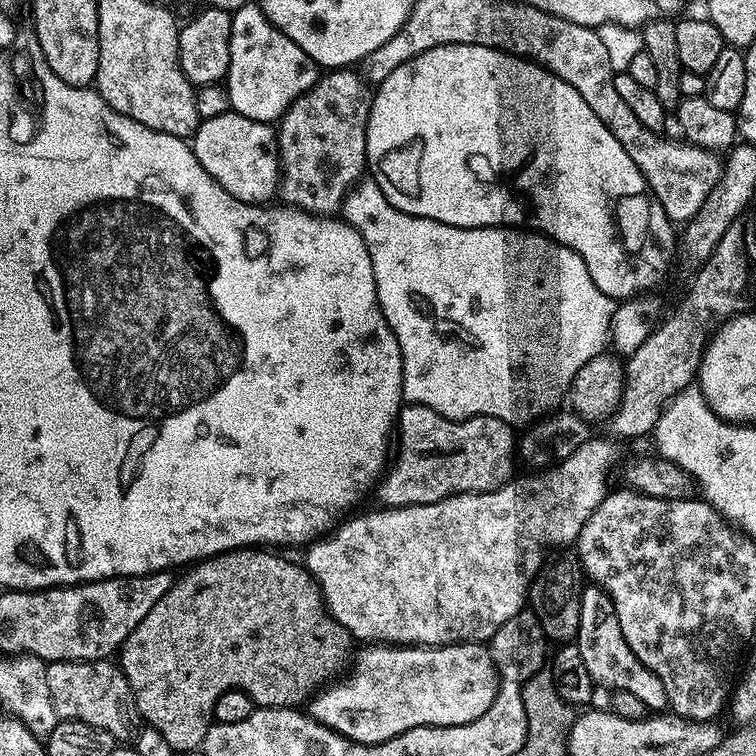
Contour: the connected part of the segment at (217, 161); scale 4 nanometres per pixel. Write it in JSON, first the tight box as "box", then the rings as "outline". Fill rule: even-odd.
{"box":[190,111,280,205],"outline":[[[230,111],[218,114],[218,118],[201,120],[190,137],[190,143],[202,170],[226,190],[226,194],[234,194],[238,202],[267,205],[271,196],[277,195],[280,187],[280,154],[276,151],[276,134],[272,124],[263,124],[254,118],[246,118],[242,114]]]}

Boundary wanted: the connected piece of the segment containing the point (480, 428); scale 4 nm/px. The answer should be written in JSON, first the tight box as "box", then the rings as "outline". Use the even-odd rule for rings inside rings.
{"box":[374,403,518,508],"outline":[[[405,403],[396,415],[394,455],[374,488],[377,505],[401,508],[442,502],[467,492],[498,490],[513,479],[512,459],[518,456],[513,425],[489,416],[451,420],[430,406]]]}

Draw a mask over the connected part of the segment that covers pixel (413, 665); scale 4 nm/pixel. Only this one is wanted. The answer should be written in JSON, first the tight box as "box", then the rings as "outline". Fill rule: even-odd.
{"box":[306,642,500,744],"outline":[[[480,642],[439,646],[369,643],[361,648],[364,649],[355,653],[346,674],[321,688],[306,704],[308,715],[322,726],[359,744],[381,744],[418,726],[462,726],[474,722],[474,718],[482,718],[490,710],[490,702],[494,702],[500,688],[497,657],[495,660]]]}

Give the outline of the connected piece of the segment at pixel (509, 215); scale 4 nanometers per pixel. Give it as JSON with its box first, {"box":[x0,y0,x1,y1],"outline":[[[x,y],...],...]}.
{"box":[366,44,678,302],"outline":[[[447,44],[434,46],[434,50],[426,50],[418,54],[418,58],[410,58],[410,62],[402,62],[398,70],[375,85],[372,93],[372,105],[366,126],[366,165],[370,178],[382,190],[382,194],[398,210],[406,214],[414,214],[418,218],[430,218],[434,222],[446,222],[446,226],[462,226],[463,228],[522,228],[529,232],[538,232],[557,240],[562,246],[574,250],[586,262],[586,270],[590,270],[590,278],[614,302],[631,300],[641,295],[663,278],[672,264],[672,251],[678,248],[678,232],[674,229],[674,221],[664,213],[662,206],[648,190],[644,175],[638,170],[634,158],[626,154],[622,142],[610,134],[610,130],[586,106],[582,94],[570,86],[570,82],[562,82],[541,64],[534,64],[523,56],[513,56],[490,46],[474,46],[473,44]]]}

